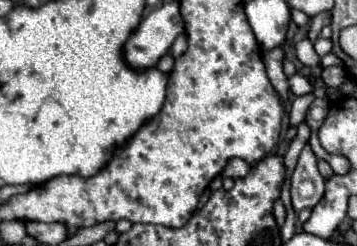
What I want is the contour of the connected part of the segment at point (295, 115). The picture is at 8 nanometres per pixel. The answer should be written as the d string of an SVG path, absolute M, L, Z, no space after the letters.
M303 94L303 96L297 96L291 104L291 112L289 112L289 118L291 118L291 126L297 126L299 122L305 120L305 114L307 114L307 108L311 106L313 102L313 94Z

